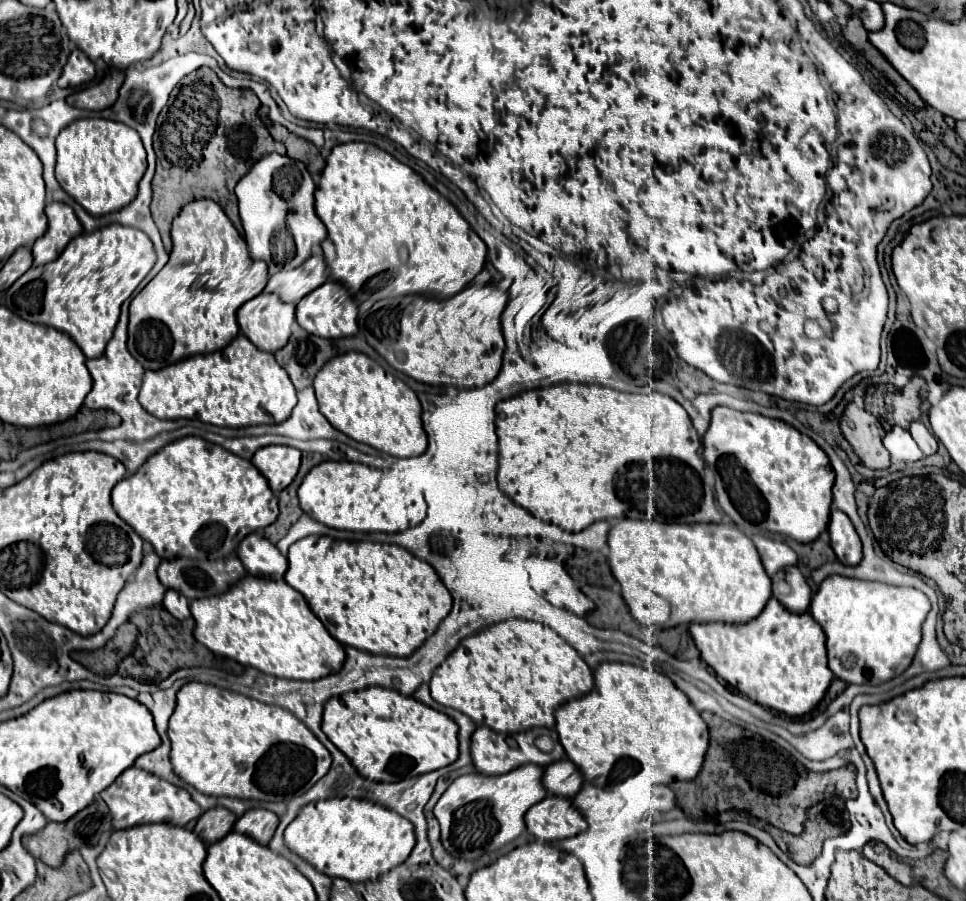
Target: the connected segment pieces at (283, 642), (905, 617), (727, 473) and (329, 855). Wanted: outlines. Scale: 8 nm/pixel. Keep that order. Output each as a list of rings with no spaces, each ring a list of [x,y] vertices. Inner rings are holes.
[[[245,576],[229,592],[191,602],[197,622],[195,638],[211,652],[253,666],[265,674],[291,680],[319,680],[341,670],[343,646],[329,636],[321,620],[309,610],[287,582]]]
[[[829,576],[811,602],[811,616],[827,636],[829,668],[847,684],[879,686],[909,668],[921,642],[921,626],[929,614],[929,598],[905,586]]]
[[[719,406],[713,410],[711,426],[707,430],[707,436],[703,436],[703,446],[707,444],[707,452],[703,452],[705,462],[713,464],[715,470],[719,472],[723,486],[739,512],[739,516],[767,532],[779,532],[785,534],[801,544],[813,542],[829,524],[829,514],[831,514],[831,488],[833,488],[833,468],[829,464],[829,458],[825,452],[805,434],[795,430],[793,426],[761,416],[761,414],[751,414],[751,412],[737,412],[725,406]]]
[[[329,798],[303,806],[285,830],[285,846],[331,878],[377,880],[403,864],[415,846],[413,824],[401,814],[369,800]]]

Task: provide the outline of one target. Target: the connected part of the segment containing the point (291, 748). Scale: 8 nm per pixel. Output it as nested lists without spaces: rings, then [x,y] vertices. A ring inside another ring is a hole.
[[[201,682],[179,690],[169,738],[175,774],[211,796],[289,802],[317,784],[331,766],[329,750],[289,710]]]

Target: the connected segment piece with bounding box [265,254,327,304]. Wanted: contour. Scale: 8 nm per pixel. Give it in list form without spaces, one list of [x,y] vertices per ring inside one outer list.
[[[315,254],[295,270],[273,274],[271,282],[267,282],[265,286],[265,292],[275,292],[281,296],[281,300],[297,304],[303,296],[307,296],[325,282],[327,282],[325,258],[323,254]]]

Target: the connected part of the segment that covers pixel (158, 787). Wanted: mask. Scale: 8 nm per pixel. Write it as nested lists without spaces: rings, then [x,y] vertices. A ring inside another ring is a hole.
[[[135,766],[127,768],[109,788],[101,792],[101,798],[109,806],[113,814],[113,828],[125,830],[141,824],[171,824],[171,826],[185,826],[191,820],[197,820],[203,810],[197,802],[193,802],[191,794],[185,788],[179,788],[175,784],[169,784],[167,780],[161,780],[159,776],[153,776],[151,772],[139,770]]]

